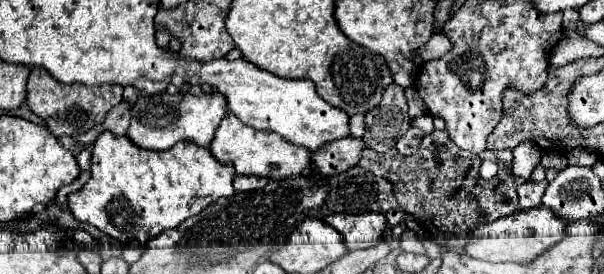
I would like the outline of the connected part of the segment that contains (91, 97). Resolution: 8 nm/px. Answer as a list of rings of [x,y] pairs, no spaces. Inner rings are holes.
[[[34,67],[28,77],[28,97],[26,103],[42,117],[48,129],[62,141],[70,141],[72,135],[80,131],[88,131],[96,127],[96,123],[104,121],[104,115],[122,101],[122,87],[120,85],[64,85],[56,81],[46,69]]]

